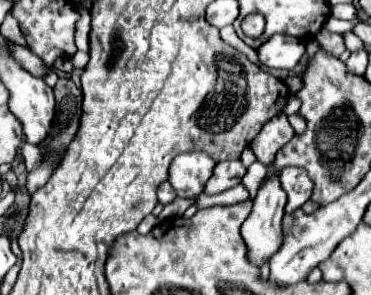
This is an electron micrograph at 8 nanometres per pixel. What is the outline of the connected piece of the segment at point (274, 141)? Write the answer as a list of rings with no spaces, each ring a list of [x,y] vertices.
[[[281,112],[261,128],[261,132],[253,138],[253,142],[249,146],[261,164],[269,164],[269,162],[273,162],[279,148],[285,146],[293,136],[295,136],[295,132],[287,120],[287,114]]]

